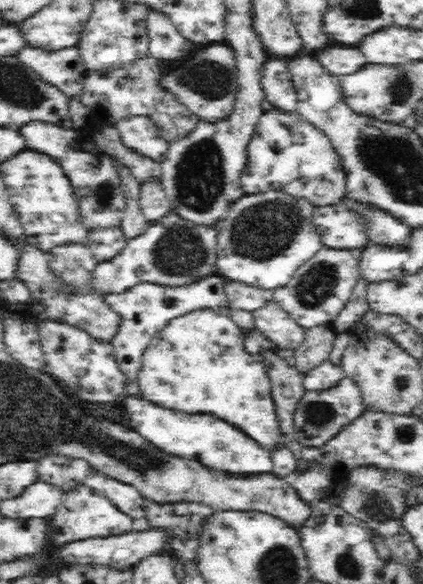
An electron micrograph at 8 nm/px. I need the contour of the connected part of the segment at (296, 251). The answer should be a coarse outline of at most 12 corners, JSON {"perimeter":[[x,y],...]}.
{"perimeter":[[242,195],[219,221],[217,275],[284,287],[325,246],[316,206]]}

